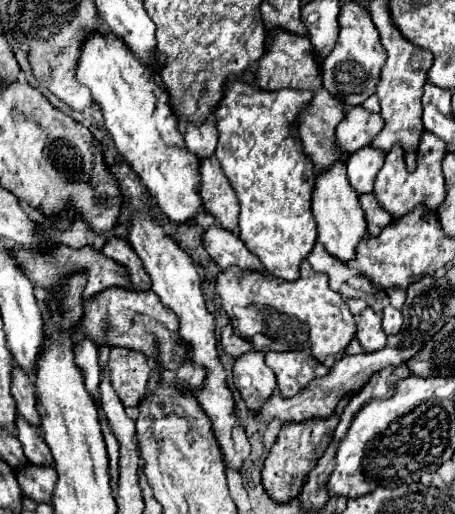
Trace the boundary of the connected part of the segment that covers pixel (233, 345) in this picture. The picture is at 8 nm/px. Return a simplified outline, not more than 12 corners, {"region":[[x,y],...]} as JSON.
{"region":[[230,324],[222,328],[224,350],[232,358],[252,350],[246,338],[236,336]]}

